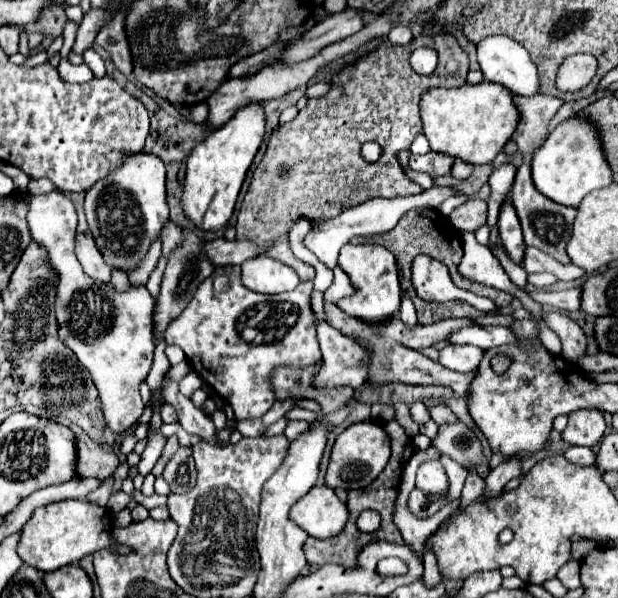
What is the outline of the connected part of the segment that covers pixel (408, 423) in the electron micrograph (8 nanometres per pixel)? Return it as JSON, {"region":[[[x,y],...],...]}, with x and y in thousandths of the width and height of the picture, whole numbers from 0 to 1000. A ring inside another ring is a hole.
{"region":[[[636,676],[639,682],[639,702],[655,716],[655,722],[662,722],[662,729],[675,729],[678,726],[678,712],[672,712],[672,706],[662,696],[662,679],[659,676]]]}

